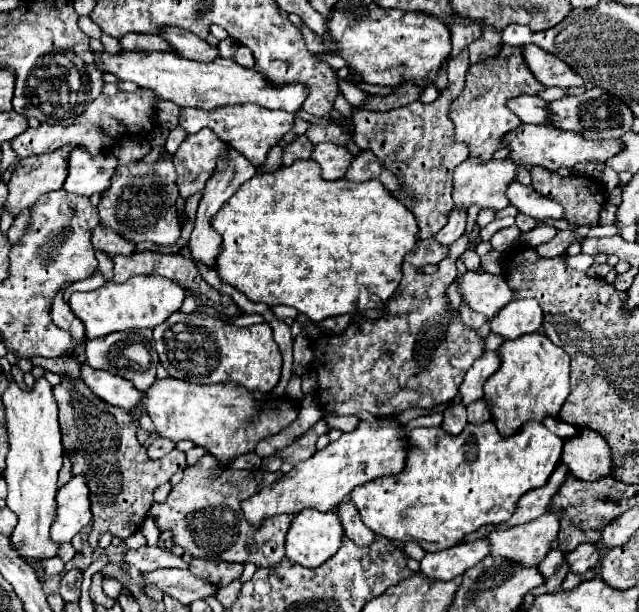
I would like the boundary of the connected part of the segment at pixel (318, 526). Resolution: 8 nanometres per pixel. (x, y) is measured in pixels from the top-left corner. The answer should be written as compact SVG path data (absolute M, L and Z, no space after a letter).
M304 510L298 512L292 520L292 526L286 534L286 556L302 566L316 568L322 562L326 562L330 556L334 556L342 544L344 538L344 528L338 518L338 514L330 512L318 512L318 510Z

